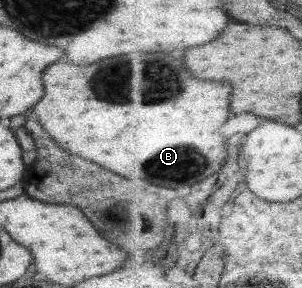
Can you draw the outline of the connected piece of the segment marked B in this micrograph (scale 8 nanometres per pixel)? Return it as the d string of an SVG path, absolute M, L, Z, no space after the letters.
M134 53L134 55L120 55L120 57L108 57L98 63L86 65L86 67L72 67L66 63L52 63L42 69L42 85L44 85L44 95L40 101L32 107L32 113L36 115L40 127L54 139L64 151L72 153L86 161L92 161L95 165L106 167L107 171L114 171L116 175L124 179L146 179L150 183L156 183L161 187L178 189L196 185L198 181L218 173L228 159L228 146L224 135L220 133L220 127L228 121L230 113L230 95L232 95L232 85L230 83L214 83L214 81L200 81L194 79L192 73L186 69L180 57L172 57L166 53Z

